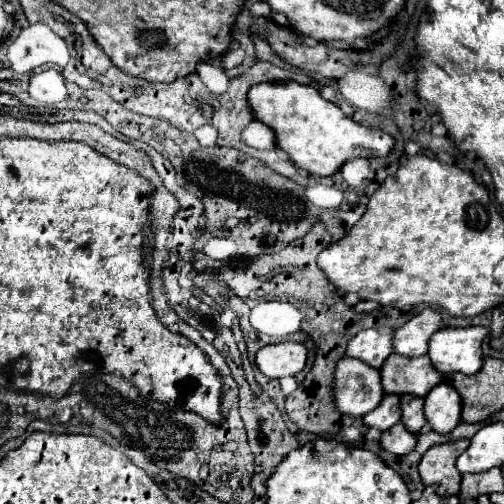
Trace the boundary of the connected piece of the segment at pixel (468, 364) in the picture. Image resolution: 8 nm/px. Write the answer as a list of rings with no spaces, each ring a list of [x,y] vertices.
[[[467,326],[467,328],[443,328],[435,332],[429,344],[429,358],[433,366],[451,376],[455,372],[475,374],[483,366],[483,338],[489,336],[485,326]]]

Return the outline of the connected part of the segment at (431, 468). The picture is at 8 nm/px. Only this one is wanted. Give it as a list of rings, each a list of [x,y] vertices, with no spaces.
[[[467,440],[431,446],[419,464],[419,474],[421,474],[423,484],[425,486],[435,484],[437,492],[445,496],[459,494],[461,472],[455,468],[455,462],[467,446],[469,446]]]

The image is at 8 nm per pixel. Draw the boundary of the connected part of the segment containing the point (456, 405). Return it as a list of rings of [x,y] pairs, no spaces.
[[[441,382],[425,396],[425,416],[439,434],[449,434],[461,422],[461,396],[449,384]]]

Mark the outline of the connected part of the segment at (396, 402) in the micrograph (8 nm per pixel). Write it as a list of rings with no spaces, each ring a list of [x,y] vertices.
[[[387,394],[379,408],[375,408],[373,412],[369,412],[367,416],[363,416],[363,422],[371,428],[377,428],[381,432],[389,430],[391,426],[395,426],[401,420],[401,396],[399,394]]]

